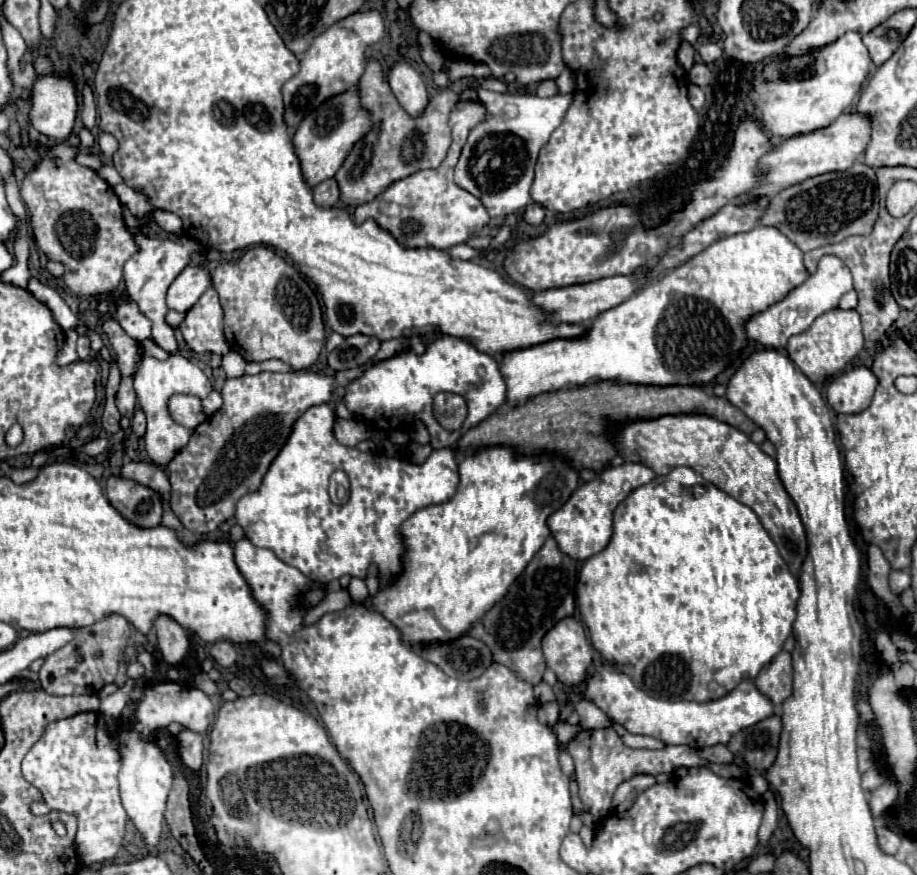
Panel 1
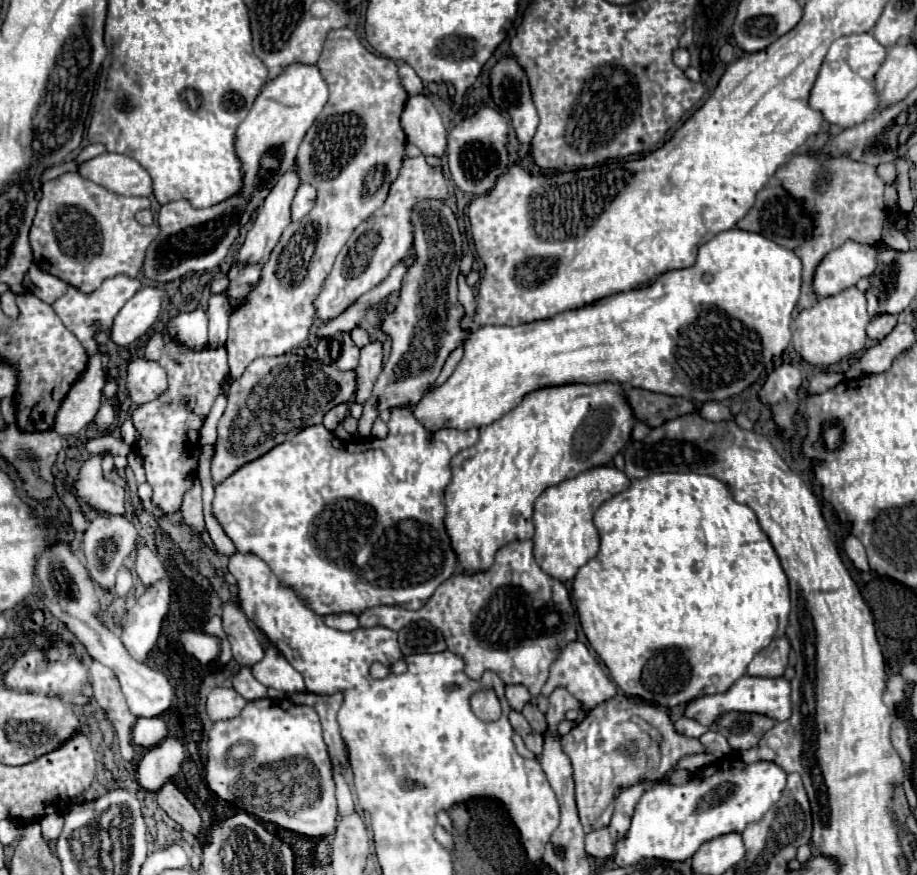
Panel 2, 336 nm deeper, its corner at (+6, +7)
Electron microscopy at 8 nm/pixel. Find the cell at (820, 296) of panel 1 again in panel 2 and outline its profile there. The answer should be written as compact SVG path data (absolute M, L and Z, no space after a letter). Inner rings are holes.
M853 239L845 241L839 249L831 251L817 267L813 287L819 297L831 297L847 287L853 287L859 279L875 273L879 265L879 253L887 251L887 245L865 245Z

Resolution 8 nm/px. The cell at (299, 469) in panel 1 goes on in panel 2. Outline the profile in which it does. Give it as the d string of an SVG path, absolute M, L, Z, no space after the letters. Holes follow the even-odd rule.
M403 405L391 410L389 419L389 435L385 439L367 439L367 441L339 441L331 431L327 431L323 425L313 425L313 429L303 429L293 437L293 441L285 441L285 445L275 445L269 449L269 453L257 457L255 461L239 467L233 475L229 475L223 483L215 487L215 499L211 503L213 517L221 523L225 535L235 543L239 553L253 553L261 557L277 575L279 583L283 587L291 587L297 597L317 615L339 615L339 613L363 613L369 607L383 605L385 599L391 601L391 605L407 605L409 601L421 601L427 603L427 599L435 593L435 589L447 581L455 569L457 569L457 555L451 547L443 517L445 517L445 503L443 503L443 491L451 483L451 467L449 461L455 453L475 445L479 441L479 429L441 429L439 433L431 435L415 417L410 405Z

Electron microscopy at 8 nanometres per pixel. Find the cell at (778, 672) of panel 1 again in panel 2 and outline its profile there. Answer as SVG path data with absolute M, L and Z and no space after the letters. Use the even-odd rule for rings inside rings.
M785 637L775 639L769 647L765 647L761 653L753 657L747 673L753 677L781 677L787 667L789 649L791 645Z

